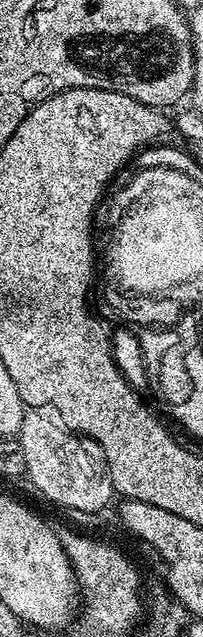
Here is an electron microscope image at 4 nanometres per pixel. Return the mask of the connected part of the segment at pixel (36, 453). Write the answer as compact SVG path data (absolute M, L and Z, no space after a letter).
M38 405L23 417L18 440L26 460L26 475L37 491L50 502L80 513L102 510L116 492L108 477L105 455L92 437L81 437L64 426L56 408Z

